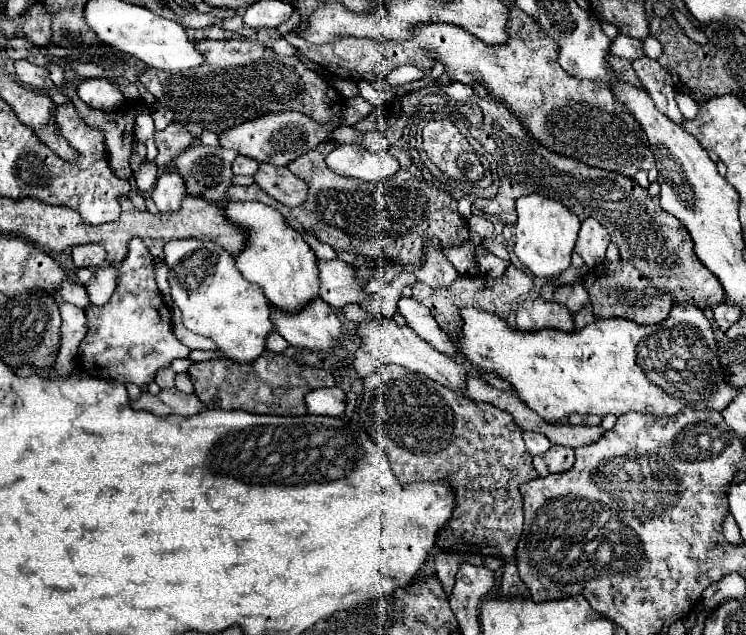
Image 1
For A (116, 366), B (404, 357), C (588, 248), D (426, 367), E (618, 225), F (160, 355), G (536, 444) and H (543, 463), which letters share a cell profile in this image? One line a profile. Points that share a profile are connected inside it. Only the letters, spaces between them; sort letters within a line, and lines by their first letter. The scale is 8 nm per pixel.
A F
B D
C
E
G
H

